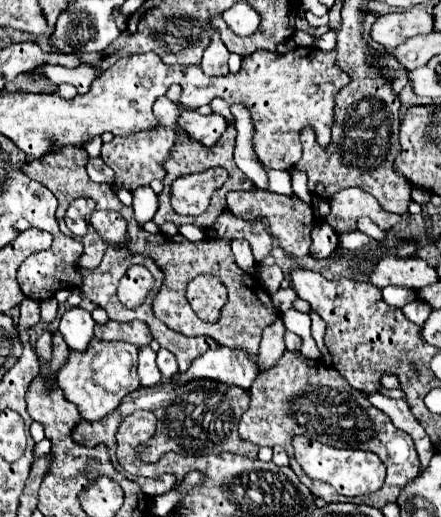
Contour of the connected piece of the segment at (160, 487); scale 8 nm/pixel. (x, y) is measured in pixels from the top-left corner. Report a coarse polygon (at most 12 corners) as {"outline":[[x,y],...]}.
{"outline":[[172,473],[160,479],[134,479],[148,497],[168,493],[174,489]]}

